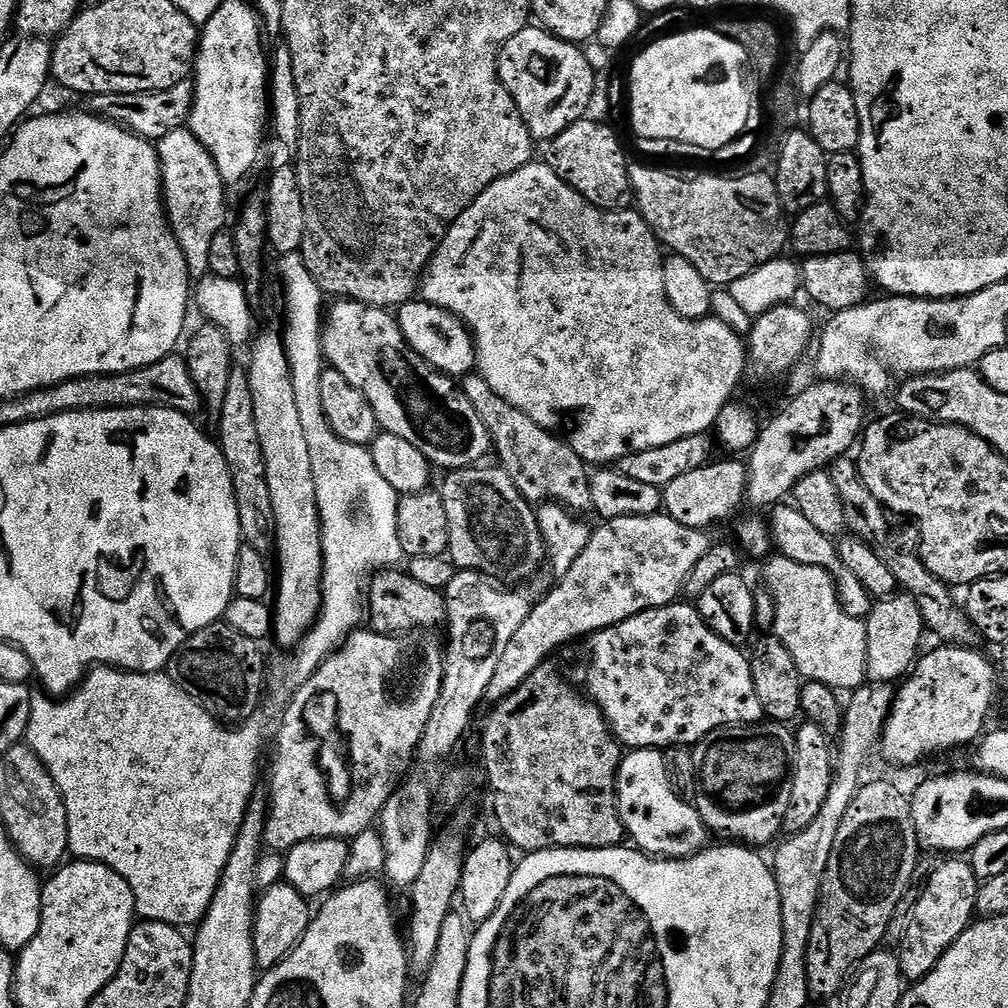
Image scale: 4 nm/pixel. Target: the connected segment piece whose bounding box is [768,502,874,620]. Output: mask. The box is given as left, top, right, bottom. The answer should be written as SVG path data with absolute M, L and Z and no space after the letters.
M781 502L775 505L769 515L771 515L770 518L768 517L769 531L772 533L775 549L794 562L821 567L831 574L839 604L844 612L850 617L856 617L861 620L867 619L874 603L873 597L862 586L862 582L854 577L854 574L842 562L837 543L830 536L815 529L807 521L806 516L791 503Z

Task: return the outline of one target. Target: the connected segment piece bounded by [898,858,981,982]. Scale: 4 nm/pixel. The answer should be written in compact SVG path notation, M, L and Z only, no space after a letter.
M944 858L919 889L917 904L912 910L913 921L906 938L898 949L900 969L905 981L926 978L938 964L942 954L964 933L977 915L976 899L981 881L975 876L969 861L964 858Z

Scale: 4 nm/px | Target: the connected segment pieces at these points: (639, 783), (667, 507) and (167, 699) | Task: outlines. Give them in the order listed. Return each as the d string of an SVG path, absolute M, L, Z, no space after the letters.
M638 748L621 759L616 775L616 805L627 839L649 856L679 860L703 852L709 843L710 833L704 820L676 792L669 757L659 748Z
M739 459L720 460L709 462L703 468L690 470L690 474L682 474L682 478L674 478L674 482L663 488L664 506L663 511L682 526L699 528L701 530L711 529L711 524L720 524L728 520L743 505L746 500L746 489L748 478L746 468Z
M96 666L85 675L79 687L67 698L53 698L43 691L33 691L26 743L36 751L38 758L54 778L60 797L64 800L68 815L69 853L77 860L93 860L122 874L136 899L136 915L140 920L175 924L181 930L187 929L187 924L199 925L208 912L226 862L234 850L236 835L244 821L248 804L258 792L256 775L260 772L260 751L264 748L264 732L256 722L248 722L243 726L225 726L204 705L198 703L190 694L186 694L186 690L178 687L171 675L164 672L130 672L111 666Z

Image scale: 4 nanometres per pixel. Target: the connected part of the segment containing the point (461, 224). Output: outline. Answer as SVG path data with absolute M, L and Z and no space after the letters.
M533 162L525 166L525 168L520 168L517 172L512 172L508 176L502 176L499 180L495 180L494 183L452 223L452 229L444 235L443 244L441 244L436 255L432 257L432 263L428 265L422 277L422 296L429 304L438 306L442 310L446 310L450 314L457 316L457 318L466 325L469 332L472 333L472 339L476 342L476 368L478 369L479 376L490 384L490 388L494 390L494 394L498 394L499 398L504 398L506 402L512 404L512 406L524 412L524 414L529 415L538 426L546 429L546 431L555 433L556 436L568 443L569 446L579 454L581 459L589 465L600 464L596 466L610 466L615 462L625 460L627 456L635 456L636 453L642 450L654 450L658 446L670 446L670 442L678 442L678 438L705 435L705 433L715 425L721 410L735 397L732 395L735 394L736 387L739 386L740 379L743 378L744 372L746 376L748 349L743 335L739 336L726 321L715 320L715 315L709 314L705 316L703 320L687 320L686 318L682 318L682 314L678 314L678 310L674 310L674 306L670 306L670 302L666 298L666 286L662 286L664 258L665 253L662 251L660 241L656 238L656 233L653 232L651 226L645 222L639 211L625 210L623 212L603 212L601 208L596 208L590 202L586 202L586 198L579 196L562 178L558 178L558 174L554 174L554 170L550 170L550 166L546 162Z

